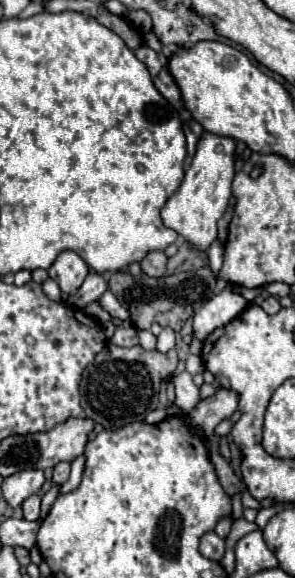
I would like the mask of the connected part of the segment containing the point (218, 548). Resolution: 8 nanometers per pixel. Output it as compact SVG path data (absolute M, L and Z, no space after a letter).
M213 531L211 533L205 533L201 537L199 551L201 551L203 557L207 557L211 561L221 561L223 559L223 553L225 553L225 541L221 537L217 537Z

